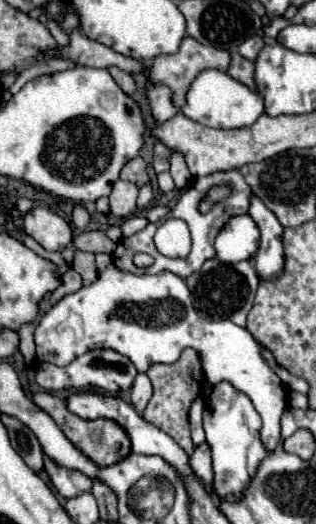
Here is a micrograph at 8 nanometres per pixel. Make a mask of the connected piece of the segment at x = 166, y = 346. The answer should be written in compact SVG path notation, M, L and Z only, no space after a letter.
M111 264L99 272L97 282L63 296L41 318L35 330L39 360L43 360L43 336L47 336L47 340L53 336L63 344L79 344L87 350L99 346L111 348L131 358L139 373L147 372L147 368L155 362L175 362L183 348L195 348L199 352L203 372L211 384L227 380L253 400L253 406L263 420L263 446L271 452L281 438L279 418L287 406L287 398L279 376L271 370L261 354L261 344L249 334L247 328L235 326L229 320L211 322L201 318L191 304L191 292L185 280L171 272L157 276L135 276L121 272Z

